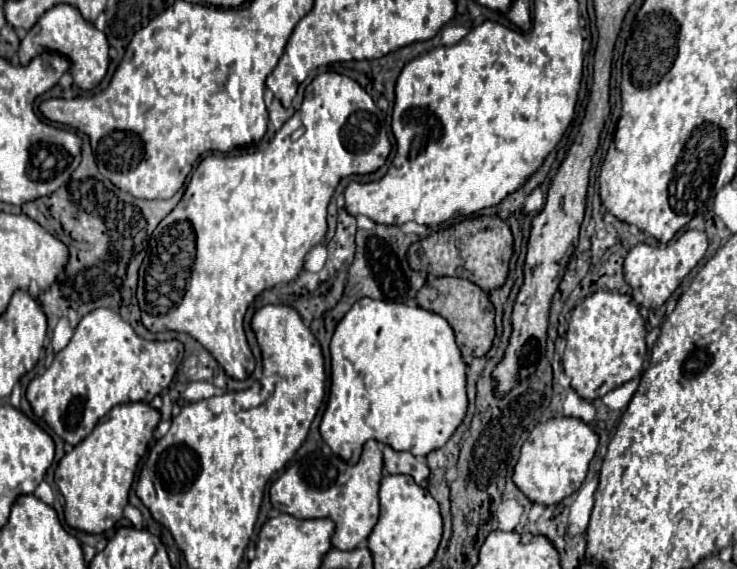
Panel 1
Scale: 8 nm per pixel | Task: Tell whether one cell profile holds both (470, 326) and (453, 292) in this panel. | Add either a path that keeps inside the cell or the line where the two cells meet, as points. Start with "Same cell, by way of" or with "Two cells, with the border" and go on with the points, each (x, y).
Same cell, by way of (463, 309)

